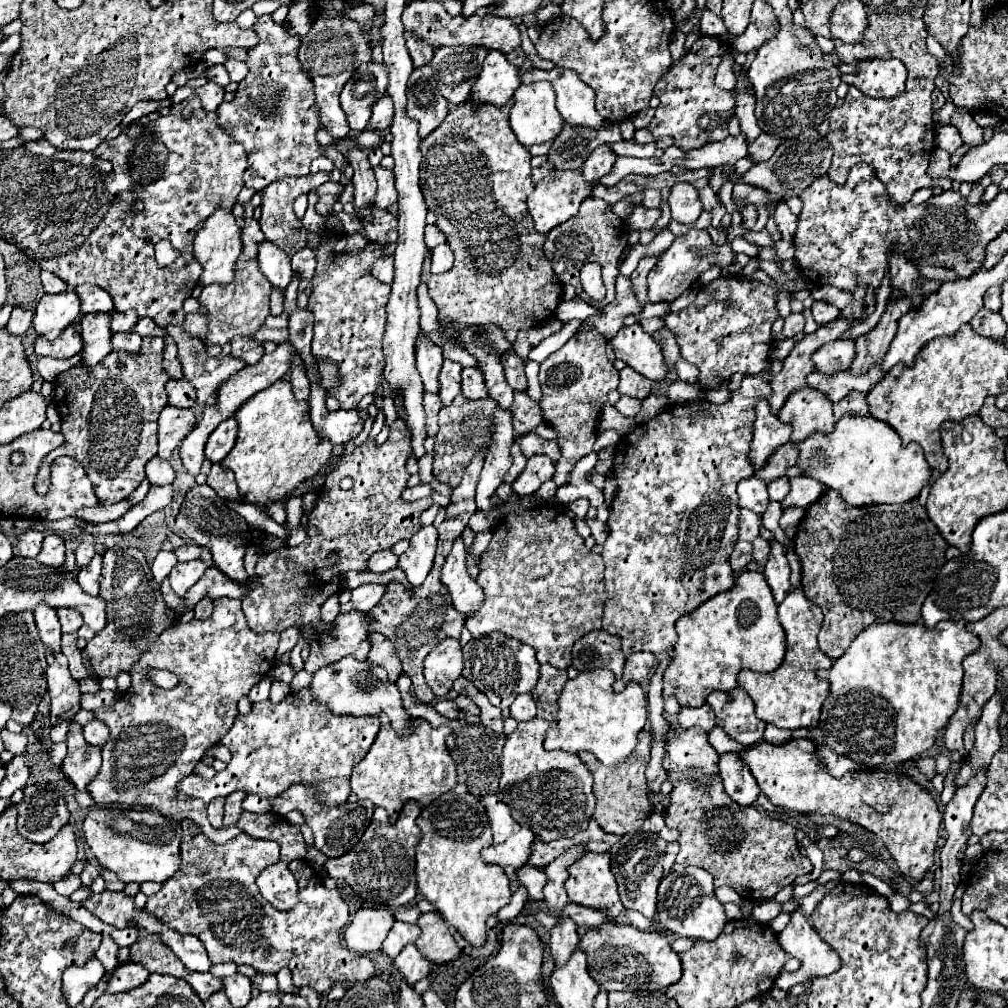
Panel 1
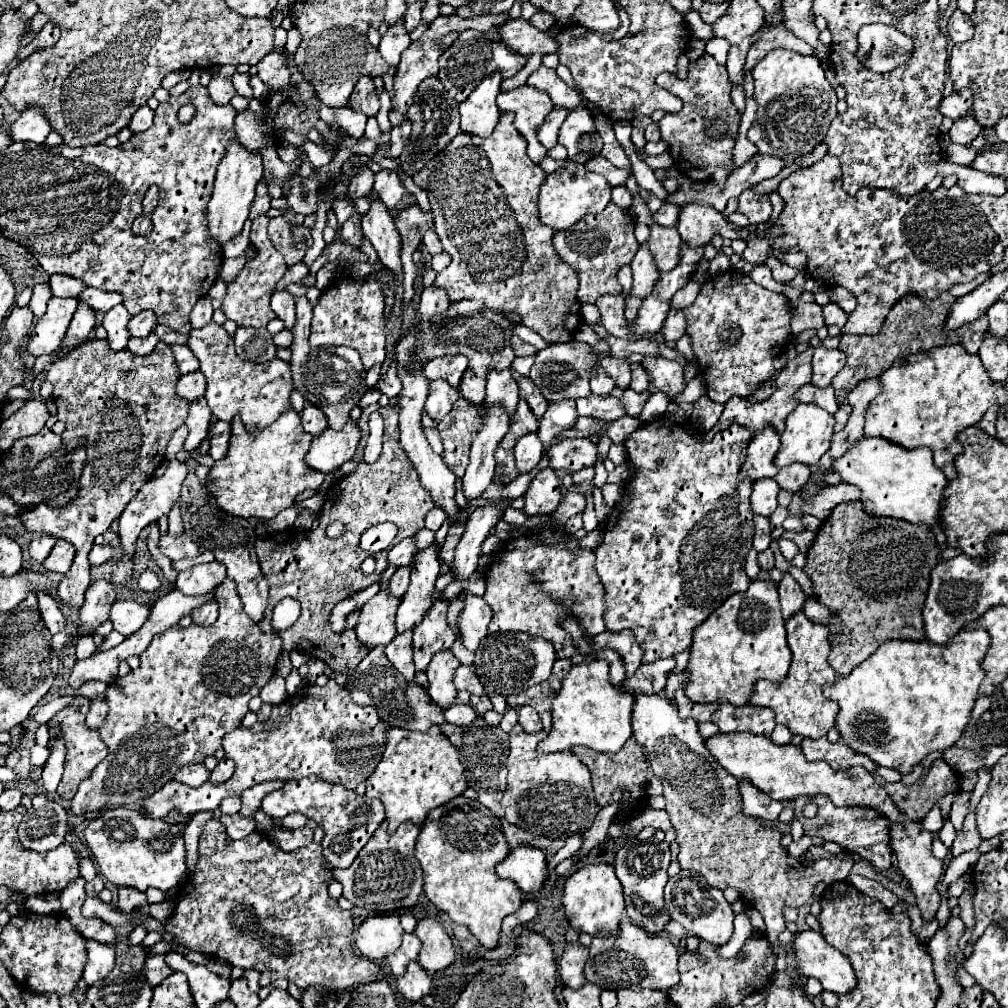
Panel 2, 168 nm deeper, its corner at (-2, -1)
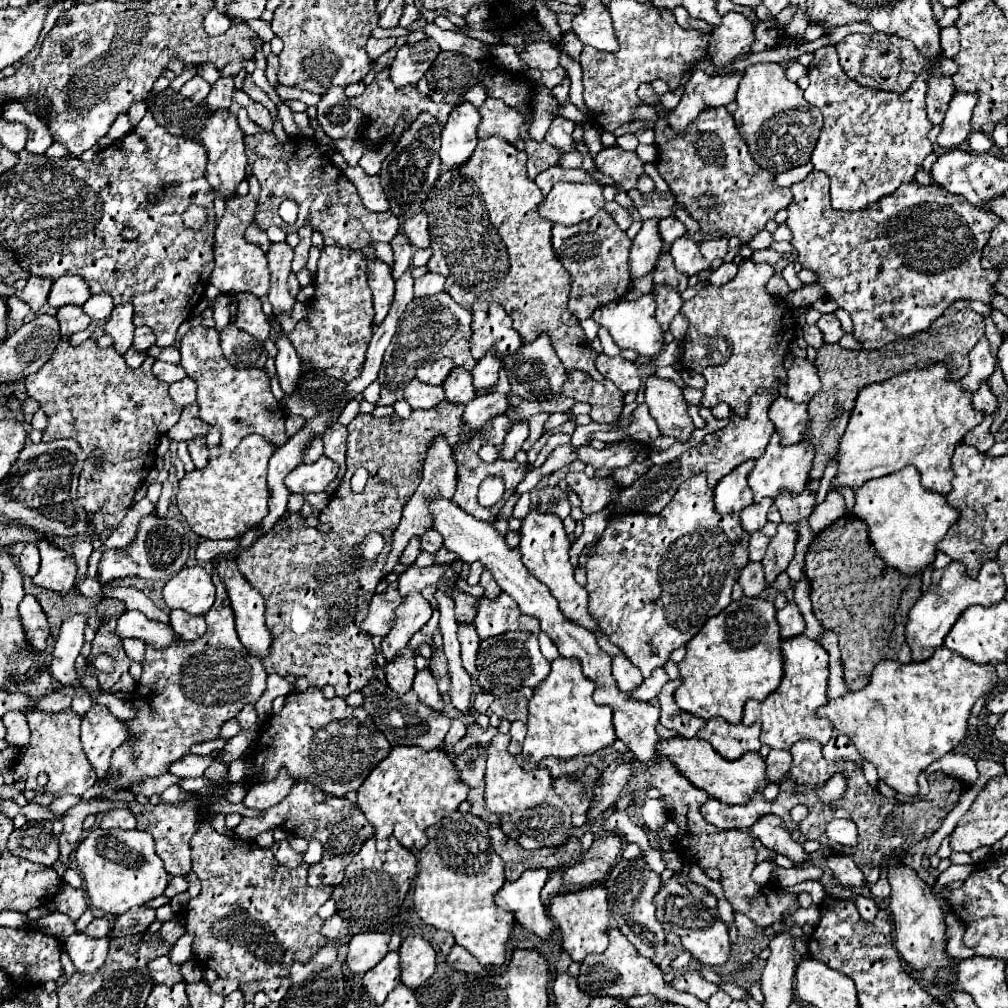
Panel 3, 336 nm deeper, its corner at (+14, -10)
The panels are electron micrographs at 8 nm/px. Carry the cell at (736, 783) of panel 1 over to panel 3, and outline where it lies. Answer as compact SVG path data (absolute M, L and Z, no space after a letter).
M762 815L752 827L750 833L764 845L774 849L776 853L782 853L786 857L790 857L794 863L802 865L808 863L806 859L806 851L802 849L800 843L796 843L790 833L782 827L782 819L776 815Z

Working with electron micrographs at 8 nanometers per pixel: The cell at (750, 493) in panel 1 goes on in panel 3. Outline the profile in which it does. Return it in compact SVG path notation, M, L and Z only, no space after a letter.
M764 497L760 503L752 503L748 507L744 507L740 511L740 521L742 521L742 527L752 533L752 531L758 531L764 527L766 523L766 513L772 505L772 499L770 497Z

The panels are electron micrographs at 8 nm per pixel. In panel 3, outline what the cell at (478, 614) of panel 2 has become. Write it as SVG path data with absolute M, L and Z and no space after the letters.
M460 623L458 641L460 641L460 647L462 647L462 665L464 665L464 669L470 675L476 675L476 651L478 651L478 645L480 645L476 629L470 623Z

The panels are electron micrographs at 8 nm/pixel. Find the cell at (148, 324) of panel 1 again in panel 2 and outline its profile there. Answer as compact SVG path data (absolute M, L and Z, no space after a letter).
M158 326L158 328L154 330L154 334L156 334L160 340L164 340L168 346L172 346L172 344L186 344L186 340L188 340L186 334L172 332L172 330L166 328L166 326Z

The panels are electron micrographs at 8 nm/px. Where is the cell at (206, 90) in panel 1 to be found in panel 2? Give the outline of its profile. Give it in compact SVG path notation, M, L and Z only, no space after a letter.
M214 76L208 84L208 90L210 90L210 98L212 102L216 104L228 104L234 96L236 96L236 90L234 90L234 84L232 84L232 78L224 78L224 76Z

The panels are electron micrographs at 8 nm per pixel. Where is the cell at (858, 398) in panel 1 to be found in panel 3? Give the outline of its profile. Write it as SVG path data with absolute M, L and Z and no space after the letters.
M966 299L954 301L930 325L928 331L920 331L906 339L902 337L898 341L892 341L884 349L878 349L878 351L852 351L840 345L822 345L818 349L816 367L818 367L818 375L822 381L822 389L808 403L812 425L804 433L804 437L810 439L816 449L814 467L810 473L810 489L816 489L816 477L820 477L820 473L824 471L824 465L828 463L828 457L832 457L832 453L838 449L838 441L844 433L844 425L848 423L848 417L850 417L850 411L852 411L852 405L860 387L890 379L900 371L928 367L930 363L938 363L938 361L948 365L952 379L962 379L968 373L968 367L970 367L968 353L976 345L980 335L984 335L984 317L972 311L968 303L970 301Z

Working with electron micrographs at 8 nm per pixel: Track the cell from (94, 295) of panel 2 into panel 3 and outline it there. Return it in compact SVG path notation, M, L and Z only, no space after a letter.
M92 295L82 305L82 309L92 321L104 321L104 319L110 317L110 313L114 309L114 303L112 303L112 297L108 297L108 295Z

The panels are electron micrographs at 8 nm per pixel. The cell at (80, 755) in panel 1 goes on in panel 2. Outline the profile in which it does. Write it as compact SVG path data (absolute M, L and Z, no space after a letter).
M80 696L76 698L70 706L62 708L50 722L48 722L48 730L60 730L60 736L64 738L64 746L66 746L66 762L64 762L64 776L62 782L58 786L58 794L64 800L72 800L72 796L76 794L76 788L80 786L82 780L86 780L94 768L104 760L104 756L108 754L106 744L100 740L98 732L86 726L86 714L88 714L88 698Z

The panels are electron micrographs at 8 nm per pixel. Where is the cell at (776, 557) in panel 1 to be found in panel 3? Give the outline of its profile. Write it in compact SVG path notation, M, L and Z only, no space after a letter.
M788 601L784 609L778 609L776 611L776 621L780 625L780 635L782 637L794 637L794 635L800 635L806 627L798 607L794 601Z

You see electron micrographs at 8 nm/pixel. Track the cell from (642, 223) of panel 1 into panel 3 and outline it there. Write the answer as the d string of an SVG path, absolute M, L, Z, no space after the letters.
M668 217L668 219L660 219L658 231L660 231L660 237L664 241L664 247L670 247L670 243L676 237L680 237L680 235L686 233L686 227L676 217Z

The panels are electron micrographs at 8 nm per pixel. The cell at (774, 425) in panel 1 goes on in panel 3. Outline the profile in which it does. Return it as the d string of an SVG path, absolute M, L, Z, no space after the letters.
M754 459L744 461L732 473L724 475L714 489L714 507L718 513L738 513L744 505L752 503L752 489L748 485L748 473L754 467Z

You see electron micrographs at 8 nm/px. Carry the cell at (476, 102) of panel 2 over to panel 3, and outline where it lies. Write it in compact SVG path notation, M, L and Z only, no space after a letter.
M462 101L452 109L448 121L442 129L442 147L440 159L444 167L460 167L478 143L478 125L480 125L480 111L468 101Z

